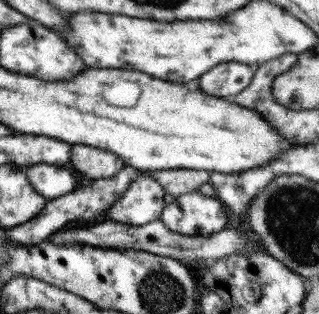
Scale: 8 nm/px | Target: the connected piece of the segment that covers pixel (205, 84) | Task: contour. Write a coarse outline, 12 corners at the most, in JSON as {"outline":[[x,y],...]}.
{"outline":[[219,64],[197,82],[205,94],[234,97],[257,67]]}

